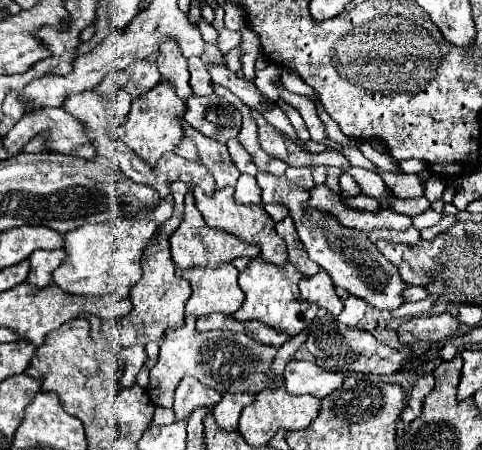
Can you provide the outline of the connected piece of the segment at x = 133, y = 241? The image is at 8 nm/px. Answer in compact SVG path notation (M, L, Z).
M161 200L155 210L151 210L147 216L137 216L137 218L117 218L117 222L107 222L107 224L85 224L79 226L71 232L65 234L65 254L67 258L63 264L53 272L53 284L59 286L61 290L69 294L77 294L83 298L93 298L93 296L107 296L107 294L117 294L121 298L129 296L129 290L135 286L135 282L141 278L141 252L153 232L157 230L159 224L163 224L167 218L171 218L173 212L173 200Z

